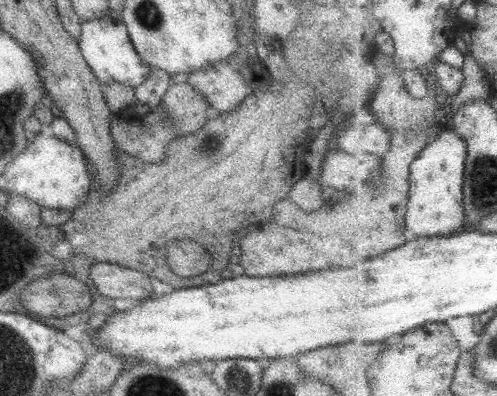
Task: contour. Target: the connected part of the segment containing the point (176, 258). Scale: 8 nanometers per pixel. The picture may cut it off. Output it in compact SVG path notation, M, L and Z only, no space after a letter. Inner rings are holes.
M179 239L166 244L166 266L177 277L200 276L212 263L210 252L192 239Z

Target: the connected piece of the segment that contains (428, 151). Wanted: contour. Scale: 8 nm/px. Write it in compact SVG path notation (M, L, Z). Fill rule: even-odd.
M454 130L437 132L412 164L407 235L413 238L451 237L463 226L465 170L468 144Z

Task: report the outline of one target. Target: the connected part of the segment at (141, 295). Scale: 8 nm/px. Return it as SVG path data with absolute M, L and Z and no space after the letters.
M107 262L93 264L89 270L89 279L96 292L110 300L147 300L153 289L152 279L147 274L134 268Z

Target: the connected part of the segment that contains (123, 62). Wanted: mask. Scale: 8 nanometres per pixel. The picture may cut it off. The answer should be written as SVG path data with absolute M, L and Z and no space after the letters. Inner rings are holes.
M109 9L105 17L80 21L80 36L77 38L77 44L91 72L102 85L115 81L135 88L145 81L151 66L143 62L135 52L124 25L120 14Z

